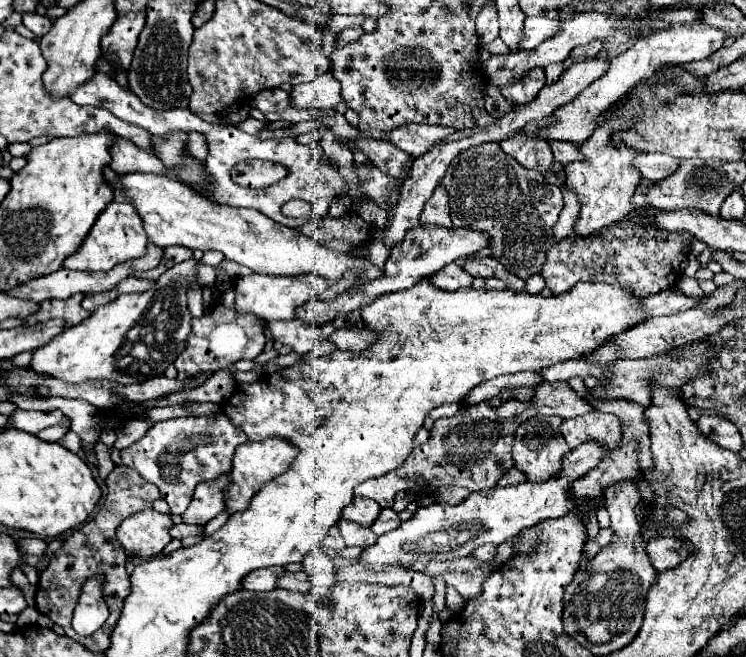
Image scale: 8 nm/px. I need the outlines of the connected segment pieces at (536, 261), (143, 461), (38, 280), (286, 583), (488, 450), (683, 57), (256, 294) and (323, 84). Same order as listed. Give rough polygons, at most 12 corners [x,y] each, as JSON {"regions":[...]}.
{"regions":[[[496,143],[440,179],[454,227],[488,233],[514,275],[540,273],[558,185]],[[224,413],[158,421],[126,467],[184,513],[230,471],[244,431]],[[158,245],[144,257],[108,273],[58,269],[16,285],[6,295],[18,299],[70,299],[74,293],[114,289],[134,271],[154,269]],[[286,573],[278,587],[308,593],[312,581],[308,573]],[[524,419],[434,421],[428,443],[354,495],[490,489],[514,465]],[[702,21],[636,39],[556,109],[546,141],[582,145],[596,117],[668,63],[706,59],[728,33]],[[316,273],[236,279],[236,313],[264,323],[292,319],[312,299],[330,301],[334,287]],[[320,75],[290,91],[296,109],[332,109],[340,81]]]}

